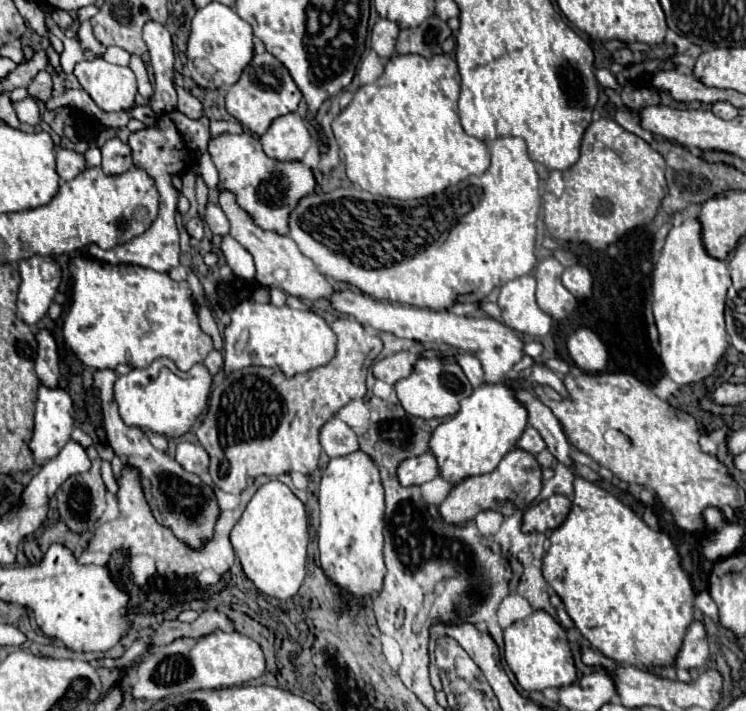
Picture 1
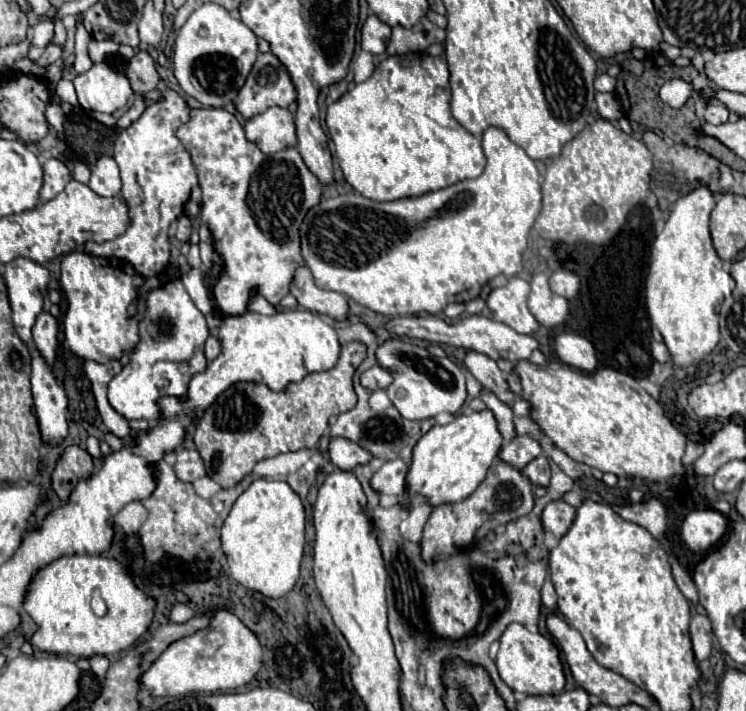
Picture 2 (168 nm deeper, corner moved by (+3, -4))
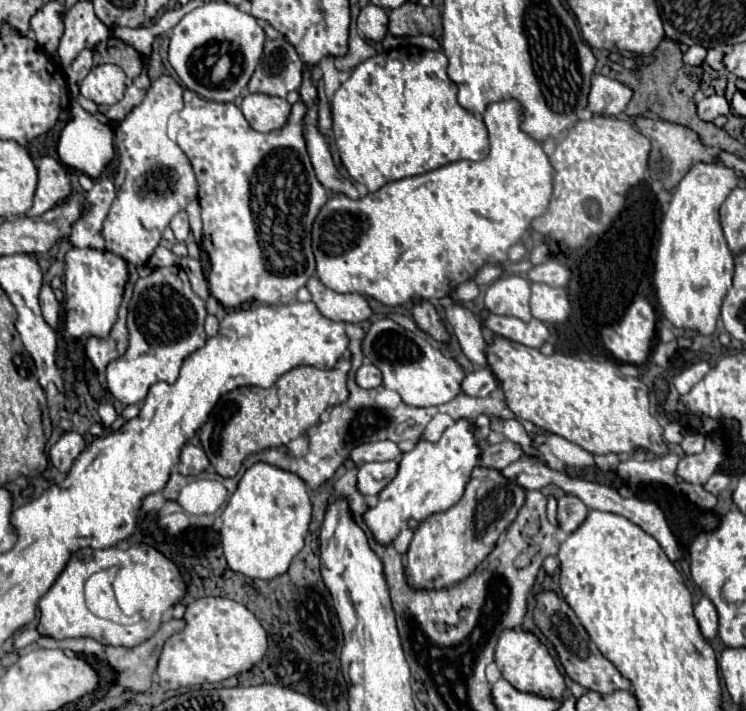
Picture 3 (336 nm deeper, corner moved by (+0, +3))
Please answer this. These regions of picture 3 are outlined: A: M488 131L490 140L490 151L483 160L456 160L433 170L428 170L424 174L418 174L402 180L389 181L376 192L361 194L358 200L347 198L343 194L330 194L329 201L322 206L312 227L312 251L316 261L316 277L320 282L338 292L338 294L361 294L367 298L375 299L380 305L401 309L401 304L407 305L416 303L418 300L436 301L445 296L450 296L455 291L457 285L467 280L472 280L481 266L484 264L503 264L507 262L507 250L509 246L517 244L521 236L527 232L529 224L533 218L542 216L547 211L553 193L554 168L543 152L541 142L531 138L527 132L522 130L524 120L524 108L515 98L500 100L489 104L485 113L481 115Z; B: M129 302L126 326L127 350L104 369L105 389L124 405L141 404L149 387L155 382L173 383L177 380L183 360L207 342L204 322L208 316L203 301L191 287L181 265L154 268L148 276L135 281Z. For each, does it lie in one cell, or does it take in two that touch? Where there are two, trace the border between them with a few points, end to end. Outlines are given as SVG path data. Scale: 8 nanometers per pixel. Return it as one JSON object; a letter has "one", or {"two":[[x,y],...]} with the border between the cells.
{"A":"one","B":"one"}

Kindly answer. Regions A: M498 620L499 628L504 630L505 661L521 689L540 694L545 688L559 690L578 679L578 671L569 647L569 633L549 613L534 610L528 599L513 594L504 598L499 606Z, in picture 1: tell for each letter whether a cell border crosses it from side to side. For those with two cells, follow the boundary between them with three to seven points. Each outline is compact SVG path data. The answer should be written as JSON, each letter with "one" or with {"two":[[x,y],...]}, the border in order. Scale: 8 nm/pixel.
{"A":{"two":[[534,610],[518,620],[503,629]]}}

